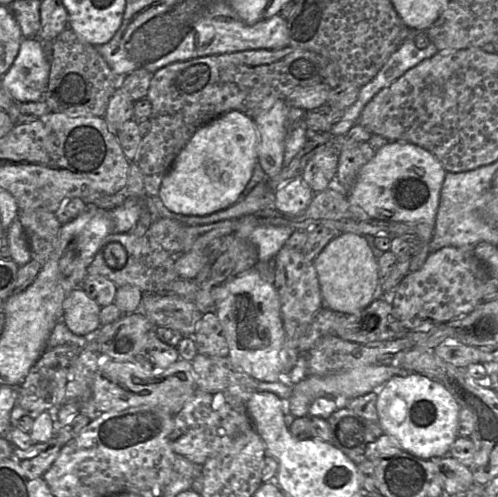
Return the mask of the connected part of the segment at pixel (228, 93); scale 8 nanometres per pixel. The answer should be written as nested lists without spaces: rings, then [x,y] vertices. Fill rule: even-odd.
[[[287,46],[282,49],[254,49],[203,56],[166,65],[151,76],[146,99],[151,104],[149,132],[141,138],[134,162],[140,168],[148,196],[159,195],[161,183],[176,156],[192,135],[204,124],[229,111],[240,111],[256,118],[269,110],[277,100],[284,100],[297,87],[323,82],[323,59],[315,52]]]

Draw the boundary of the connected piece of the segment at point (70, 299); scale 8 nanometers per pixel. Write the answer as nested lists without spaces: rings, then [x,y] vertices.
[[[81,286],[75,287],[63,301],[61,320],[75,335],[85,336],[100,328],[101,306]]]

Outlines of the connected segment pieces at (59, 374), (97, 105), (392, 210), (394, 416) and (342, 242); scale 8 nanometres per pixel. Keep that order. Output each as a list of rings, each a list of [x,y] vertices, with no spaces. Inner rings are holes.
[[[71,344],[59,345],[45,350],[32,366],[24,381],[18,386],[16,403],[33,419],[54,406],[60,406],[68,375],[82,348]]]
[[[69,27],[53,40],[49,82],[42,99],[51,112],[70,116],[103,117],[118,83],[119,78],[96,47],[84,41]]]
[[[389,141],[377,149],[374,157],[360,169],[354,186],[346,194],[350,205],[361,208],[368,218],[416,224],[421,247],[415,254],[410,254],[409,272],[419,269],[430,253],[429,245],[434,232],[440,191],[445,175],[446,170],[441,162],[428,150],[411,142]]]
[[[422,374],[393,375],[377,391],[376,409],[383,432],[418,458],[447,455],[457,438],[459,405],[441,383]]]
[[[338,233],[314,258],[323,305],[340,313],[354,313],[381,297],[377,258],[363,235]]]

